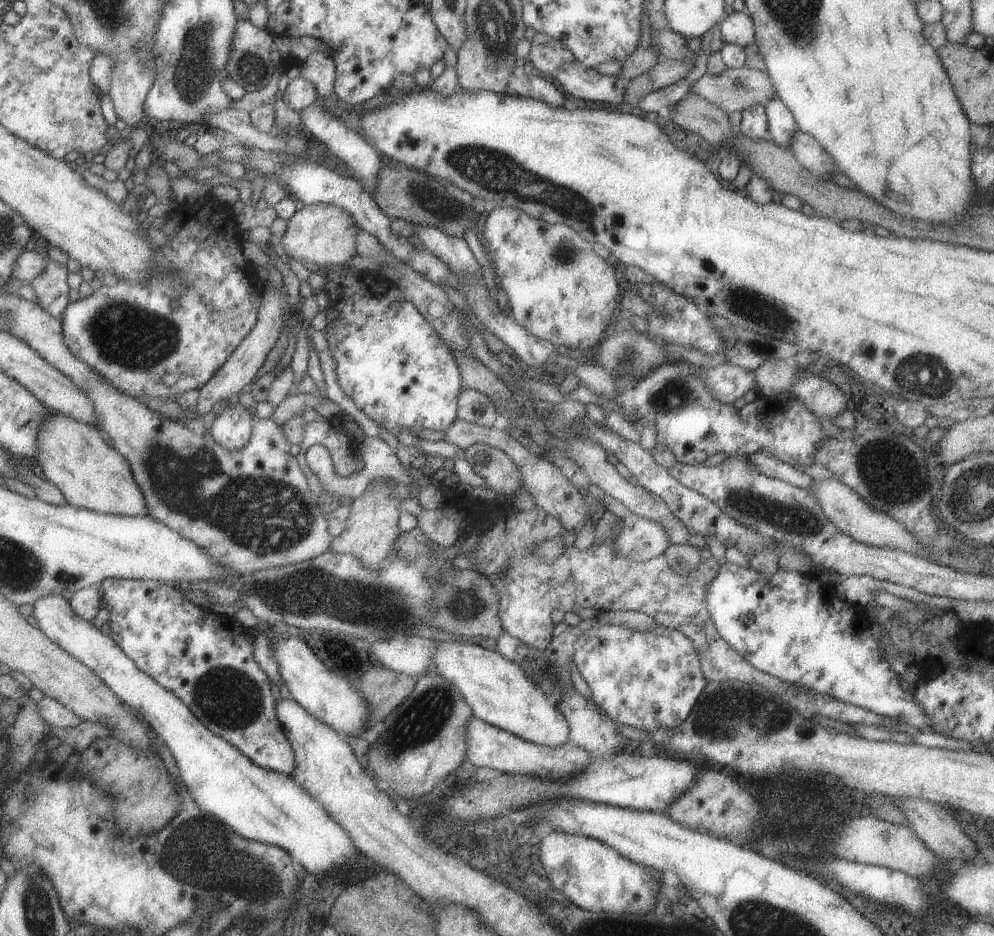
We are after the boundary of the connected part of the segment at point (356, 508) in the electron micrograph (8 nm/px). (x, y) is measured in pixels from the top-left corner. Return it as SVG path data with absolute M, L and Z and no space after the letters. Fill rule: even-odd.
M393 482L387 484L371 484L367 486L367 490L355 498L349 504L349 516L345 520L345 528L343 532L331 540L327 552L333 554L349 554L355 560L359 560L365 568L369 568L371 572L381 572L383 568L387 568L393 558L397 558L397 548L395 548L395 540L399 540L401 528L399 528L399 500L393 500L389 496Z

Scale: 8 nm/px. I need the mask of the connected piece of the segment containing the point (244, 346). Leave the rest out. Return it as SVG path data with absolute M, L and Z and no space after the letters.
M271 284L263 286L263 298L261 298L261 306L259 306L259 314L257 314L257 322L251 328L251 332L241 340L241 344L233 350L233 354L225 360L225 364L205 382L205 386L199 390L199 398L197 398L197 408L195 412L199 414L199 418L203 418L205 414L209 414L213 410L213 406L225 398L229 400L237 400L239 392L245 390L245 386L249 386L251 378L257 374L257 370L263 366L263 362L267 360L267 354L271 352L271 348L275 346L277 338L279 338L279 330L283 324L283 310L291 310L291 306L287 306L287 298L285 298L285 290L283 288L273 288Z

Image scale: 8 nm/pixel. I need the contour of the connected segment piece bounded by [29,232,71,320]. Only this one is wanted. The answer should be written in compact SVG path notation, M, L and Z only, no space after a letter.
M33 232L31 238L37 240L35 252L43 254L45 260L47 260L47 264L45 264L45 270L29 282L29 286L31 286L33 292L35 292L37 304L39 304L47 314L51 314L53 318L59 320L59 318L63 316L63 310L65 310L67 304L69 304L69 290L71 290L71 286L69 286L69 282L67 282L69 270L67 270L67 266L63 266L63 264L59 264L59 262L53 262L53 258L49 256L51 244L47 244L45 238L41 238L41 236L35 234L35 232Z

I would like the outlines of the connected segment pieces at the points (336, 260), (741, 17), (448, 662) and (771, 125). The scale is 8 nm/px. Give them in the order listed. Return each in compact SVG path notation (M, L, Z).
M327 204L305 206L287 220L287 230L283 238L275 242L275 252L285 254L287 258L299 260L303 264L341 268L357 256L357 250L355 250L357 228L359 226L353 222L353 218L339 206L327 206Z
M731 12L723 20L719 20L717 26L725 44L747 48L755 42L755 24L747 12Z
M433 642L435 648L425 676L441 676L441 680L447 680L451 686L455 686L471 708L473 718L479 718L495 728L501 728L521 740L539 746L555 748L571 740L565 716L557 706L549 702L549 698L537 688L537 684L529 676L525 676L523 668L517 662L507 660L499 652L491 652L469 642Z
M777 96L769 98L769 102L765 102L763 106L765 106L765 116L767 116L767 138L787 148L791 134L797 130L797 124L789 108Z

